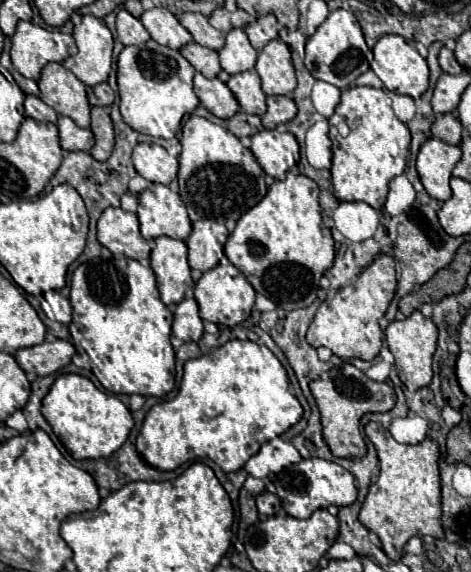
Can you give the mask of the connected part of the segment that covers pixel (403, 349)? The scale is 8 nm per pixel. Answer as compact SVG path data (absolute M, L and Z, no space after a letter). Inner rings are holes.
M414 311L410 317L402 321L392 321L384 333L388 349L396 359L400 381L408 387L408 391L426 387L432 381L432 355L436 351L436 339L438 339L438 329L432 323L432 319L424 317L420 311Z

